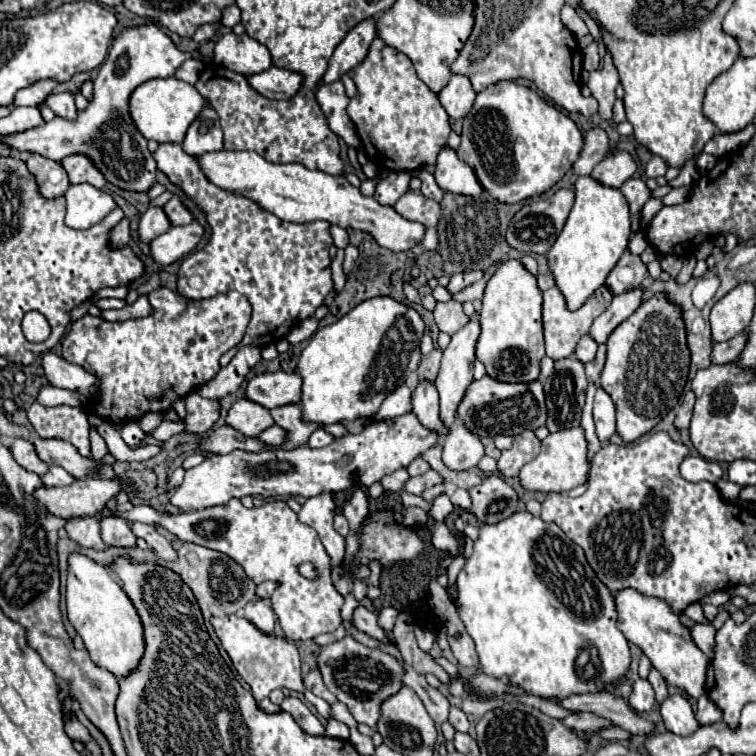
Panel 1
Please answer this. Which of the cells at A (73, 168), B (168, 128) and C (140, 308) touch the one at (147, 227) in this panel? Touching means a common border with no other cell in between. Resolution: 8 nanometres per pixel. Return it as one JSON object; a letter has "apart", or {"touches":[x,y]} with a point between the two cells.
{"A":"apart","B":"apart","C":"apart"}

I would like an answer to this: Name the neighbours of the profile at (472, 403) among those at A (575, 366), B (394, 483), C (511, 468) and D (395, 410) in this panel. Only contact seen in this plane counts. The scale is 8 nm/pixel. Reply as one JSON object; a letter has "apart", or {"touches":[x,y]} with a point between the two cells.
{"A":{"touches":[545,403]},"B":"apart","C":{"touches":[523,431]},"D":"apart"}

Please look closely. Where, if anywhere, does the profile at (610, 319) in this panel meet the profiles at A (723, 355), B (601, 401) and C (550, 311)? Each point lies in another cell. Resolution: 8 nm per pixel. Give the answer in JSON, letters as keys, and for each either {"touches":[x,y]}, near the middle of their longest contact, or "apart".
{"A":"apart","B":"apart","C":{"touches":[600,314]}}

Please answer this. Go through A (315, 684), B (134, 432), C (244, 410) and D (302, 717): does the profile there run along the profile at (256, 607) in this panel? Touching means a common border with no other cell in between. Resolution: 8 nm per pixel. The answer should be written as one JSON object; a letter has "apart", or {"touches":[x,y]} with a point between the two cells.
{"A":"apart","B":"apart","C":"apart","D":"apart"}

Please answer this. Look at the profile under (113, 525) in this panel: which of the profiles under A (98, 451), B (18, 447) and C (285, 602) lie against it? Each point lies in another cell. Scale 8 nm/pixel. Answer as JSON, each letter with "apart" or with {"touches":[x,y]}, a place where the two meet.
{"A":"apart","B":"apart","C":{"touches":[118,517]}}

